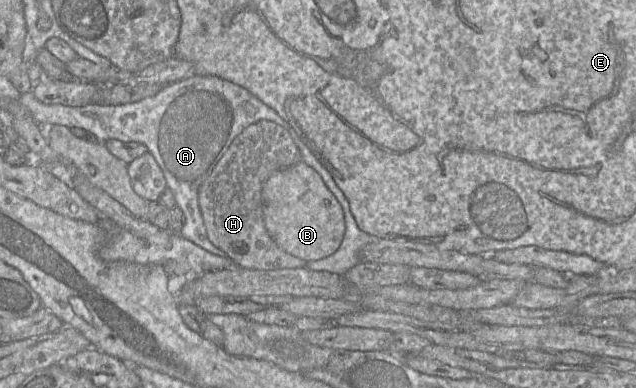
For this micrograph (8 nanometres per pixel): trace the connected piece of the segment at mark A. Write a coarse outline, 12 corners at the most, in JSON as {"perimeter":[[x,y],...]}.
{"perimeter":[[213,75],[126,104],[18,102],[42,128],[144,144],[184,214],[208,238],[200,186],[261,120],[290,127],[247,89]]}

